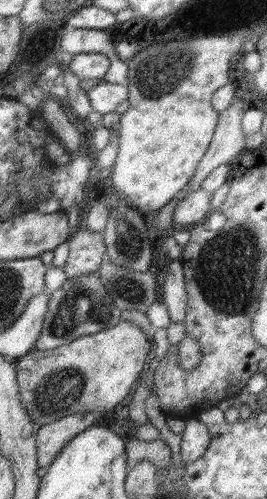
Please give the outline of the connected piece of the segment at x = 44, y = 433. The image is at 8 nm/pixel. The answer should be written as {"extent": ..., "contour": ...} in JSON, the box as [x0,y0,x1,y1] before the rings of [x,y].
{"extent":[36,413,100,467],"contour":[[[96,413],[70,414],[39,425],[36,441],[36,460],[39,467],[47,467],[70,438],[92,426],[100,415]]]}

